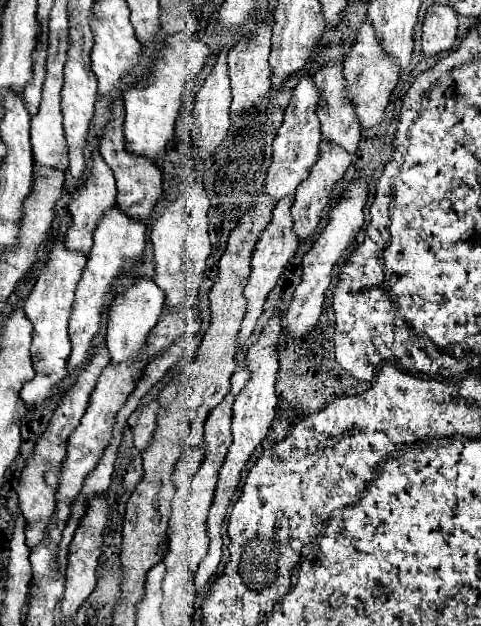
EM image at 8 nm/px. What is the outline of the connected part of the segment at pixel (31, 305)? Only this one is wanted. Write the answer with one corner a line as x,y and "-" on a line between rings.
67,216
63,226
61,226
59,238
57,238
57,242
53,244
53,248
49,252
49,260
43,266
41,276
39,276
33,292
29,294
29,298
25,302
25,314
27,314
29,322
33,324
31,358
33,358
35,378
25,382
19,396
21,396
23,404
29,410
37,410
37,412
41,412
45,408
47,400
57,392
55,390
57,384
67,376
65,360
71,354
71,340
69,340
69,334
67,334
67,326
69,326
69,318
71,318
71,312
73,312
77,282
79,282
83,266
87,262
87,258
83,254
75,254
75,252
65,250
63,236
65,236
69,224
71,224
71,218

